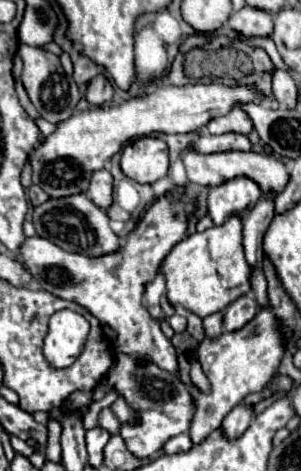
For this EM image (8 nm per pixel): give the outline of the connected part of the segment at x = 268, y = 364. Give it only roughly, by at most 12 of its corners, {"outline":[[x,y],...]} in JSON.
{"outline":[[270,307],[238,331],[206,337],[210,393],[190,385],[200,443],[284,355]]}

